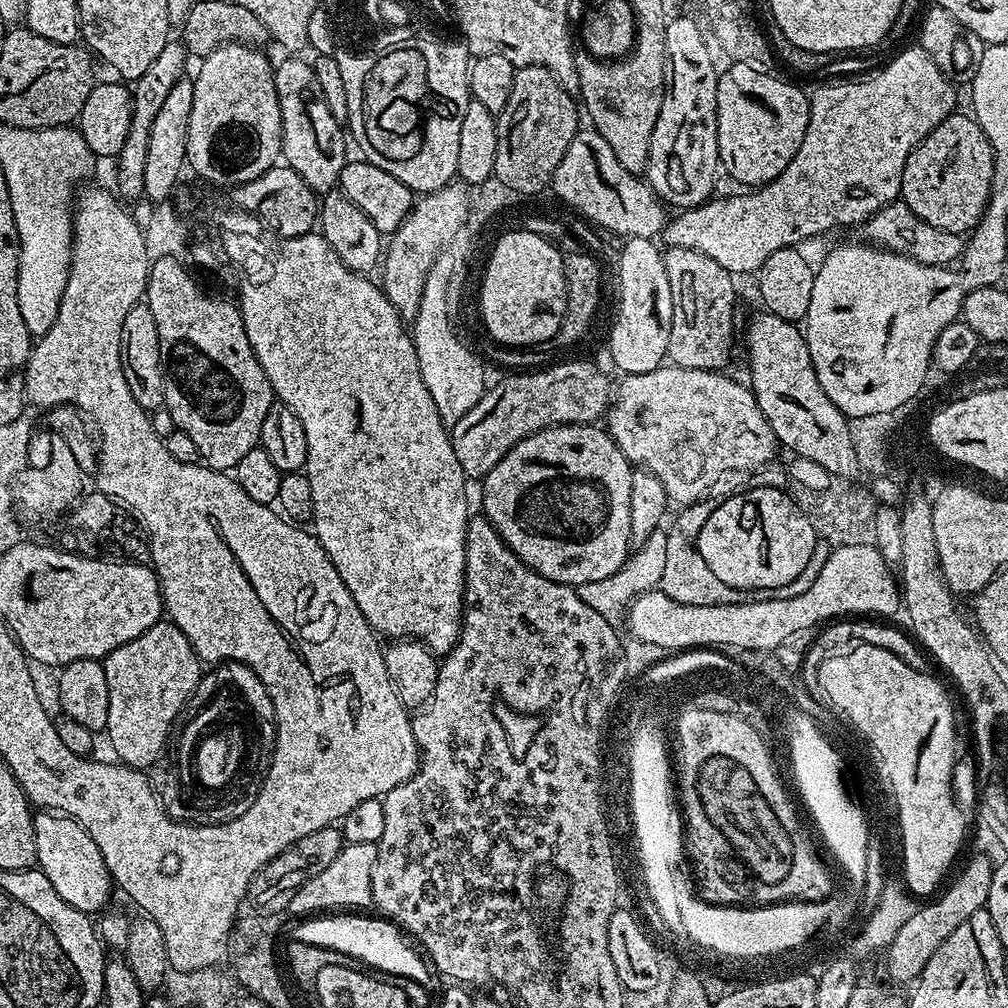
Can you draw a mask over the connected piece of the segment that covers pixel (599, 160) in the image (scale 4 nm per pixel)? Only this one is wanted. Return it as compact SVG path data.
M591 126L581 127L580 131L576 133L576 137L570 142L562 162L558 162L558 170L552 175L550 188L551 191L556 191L556 196L562 203L577 208L586 219L593 220L598 227L605 228L608 232L617 232L620 238L629 236L656 238L663 233L666 223L666 215L664 216L666 208L660 197L648 187L640 176L630 174L630 170L626 170L626 166L622 166L622 162L618 162L618 157L615 156L614 150L610 150L606 138L602 138L602 134L598 134Z

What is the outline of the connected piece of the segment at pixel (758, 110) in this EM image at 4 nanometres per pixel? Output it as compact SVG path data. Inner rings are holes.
M747 62L729 63L729 68L719 73L718 82L718 154L720 163L725 173L729 172L740 186L759 186L768 184L798 154L798 146L802 146L802 138L806 138L806 126L808 125L809 93L771 76L768 70Z

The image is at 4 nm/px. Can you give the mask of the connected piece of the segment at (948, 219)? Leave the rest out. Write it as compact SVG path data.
M971 115L948 116L941 124L934 126L930 134L906 158L906 170L902 170L902 186L900 199L918 218L930 222L930 226L938 226L938 230L950 230L961 234L971 233L983 216L990 198L990 182L994 175L994 158L990 142L980 128L980 124Z

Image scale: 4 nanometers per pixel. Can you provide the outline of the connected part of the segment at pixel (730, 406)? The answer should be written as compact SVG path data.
M669 363L646 374L625 375L617 388L615 385L606 413L606 431L629 464L654 474L654 478L666 486L666 494L673 505L687 506L707 501L712 491L716 491L720 498L733 495L747 476L766 467L776 456L776 435L770 430L766 414L762 414L751 387L724 375L728 374L679 368Z

